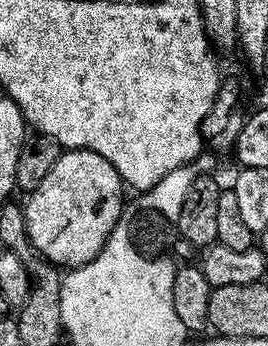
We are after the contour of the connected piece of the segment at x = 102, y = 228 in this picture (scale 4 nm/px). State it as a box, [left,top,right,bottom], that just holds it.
[25,149,124,271]

